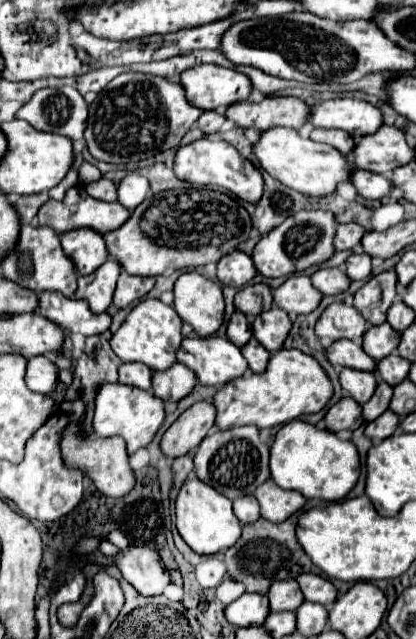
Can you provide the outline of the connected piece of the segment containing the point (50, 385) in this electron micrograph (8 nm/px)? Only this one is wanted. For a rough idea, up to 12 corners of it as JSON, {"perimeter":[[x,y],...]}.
{"perimeter":[[46,356],[28,360],[26,384],[32,392],[56,388],[58,368]]}

